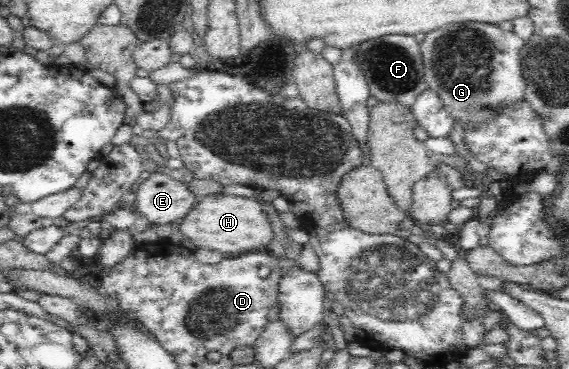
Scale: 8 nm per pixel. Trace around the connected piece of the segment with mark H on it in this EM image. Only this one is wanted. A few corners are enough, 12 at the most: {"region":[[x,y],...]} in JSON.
{"region":[[196,198],[178,221],[197,248],[263,250],[273,232],[253,198]]}

